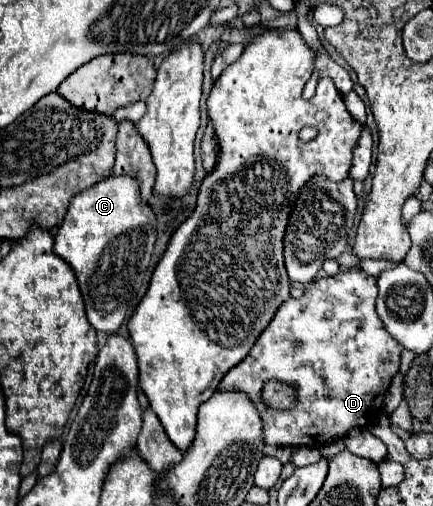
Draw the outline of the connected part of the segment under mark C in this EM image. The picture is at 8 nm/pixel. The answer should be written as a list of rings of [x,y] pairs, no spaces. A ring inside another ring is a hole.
[[[132,175],[106,177],[74,195],[70,201],[54,237],[54,253],[66,259],[74,269],[82,289],[86,315],[96,331],[117,332],[121,326],[114,325],[122,325],[122,309],[126,313],[128,303],[140,301],[140,289],[150,265],[154,241],[156,213],[152,205],[142,201],[140,181]]]

